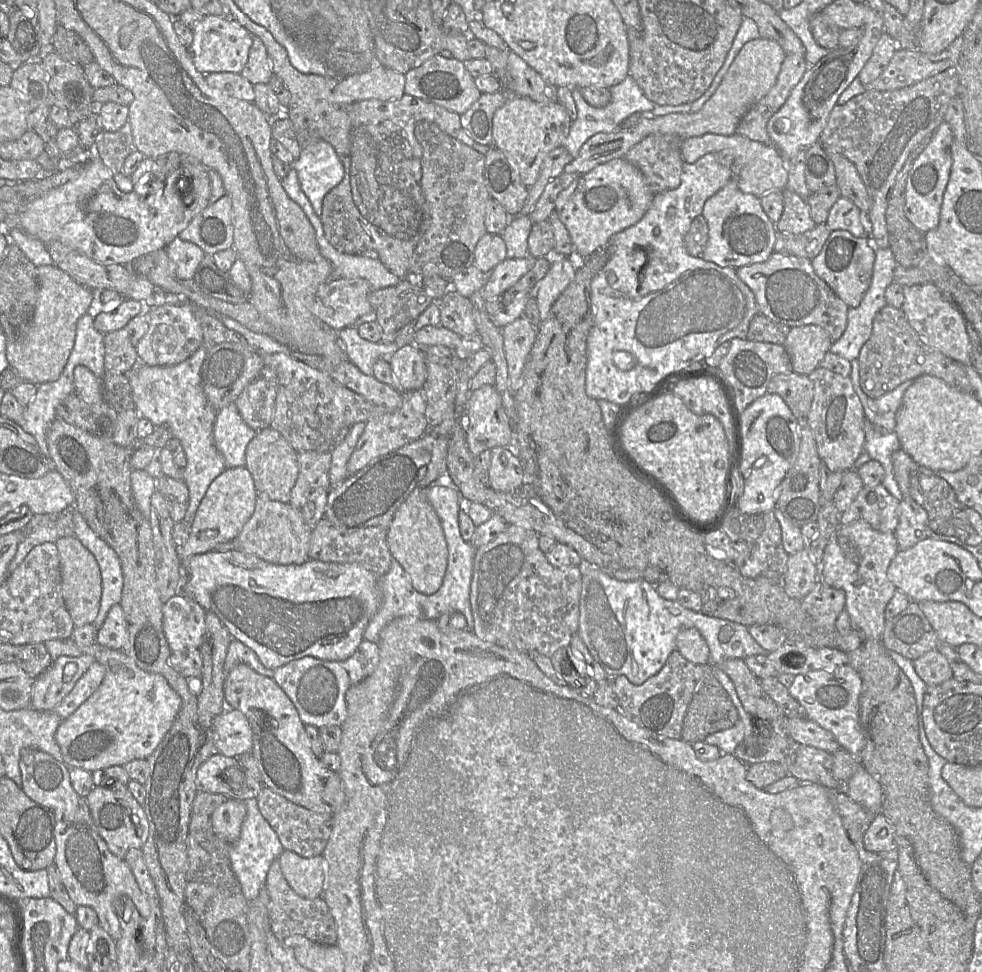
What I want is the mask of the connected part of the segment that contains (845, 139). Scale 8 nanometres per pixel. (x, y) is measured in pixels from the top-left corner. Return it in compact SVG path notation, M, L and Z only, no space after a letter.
M954 66L904 88L891 91L865 91L851 98L843 105L836 105L830 113L819 142L824 148L833 149L855 165L870 198L870 239L878 248L889 248L886 210L896 177L912 151L926 136L933 135L944 121L944 115L949 103L958 95L958 86L958 70Z

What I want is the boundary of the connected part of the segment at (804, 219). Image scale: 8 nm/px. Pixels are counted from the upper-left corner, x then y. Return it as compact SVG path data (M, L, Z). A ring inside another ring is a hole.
M784 189L783 213L775 228L780 233L801 234L813 229L816 223L811 218L810 207L807 199L798 194Z

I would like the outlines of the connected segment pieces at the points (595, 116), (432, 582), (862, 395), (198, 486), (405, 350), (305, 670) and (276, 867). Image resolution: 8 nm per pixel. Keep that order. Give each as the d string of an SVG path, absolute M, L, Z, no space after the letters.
M629 74L620 83L608 88L611 99L604 107L593 107L587 103L577 88L571 90L572 97L577 108L577 117L572 121L569 133L563 141L563 146L575 158L582 145L593 135L597 133L611 133L620 129L621 123L634 113L652 112L654 104L650 101L636 81Z
M416 488L397 510L387 530L387 544L418 592L431 595L438 591L447 569L448 548L440 519L426 499L426 489Z
M852 360L850 379L864 409L865 418L882 432L892 432L903 395L914 380L908 380L883 396L872 399L860 387L858 361Z
M204 344L200 348L198 348L189 358L187 358L185 361L179 364L161 367L161 366L147 366L147 365L139 363L129 373L124 374L128 376L129 383L132 389L133 400L135 403L135 409L137 410L139 415L141 417L149 419L155 427L158 427L161 425L167 425L171 430L173 438L179 439L182 444L182 447L186 455L186 459L187 459L187 464L186 464L186 467L184 468L184 481L186 485L188 486L188 490L189 490L189 507L186 512L186 516L184 520L189 521L190 523L193 522L197 509L199 508L199 505L201 501L203 500L209 486L226 469L224 458L220 454L218 449L216 448L216 445L214 442L214 436L213 436L214 424L215 424L218 412L208 402L205 396L205 393L203 391L203 388L202 388L202 383L201 383L201 369L202 369L202 365L205 360L206 354L207 354L207 346Z
M409 344L397 350L388 360L400 387L408 392L420 390L427 376L424 347Z
M363 639L352 656L344 661L326 661L305 656L274 670L274 681L294 704L304 725L316 728L342 726L347 718L347 690L370 676L380 660L377 643Z
M278 858L271 864L265 882L270 901L268 913L270 927L279 941L291 935L302 935L320 945L337 944L337 933L334 917L322 897L306 899L296 894L287 883Z

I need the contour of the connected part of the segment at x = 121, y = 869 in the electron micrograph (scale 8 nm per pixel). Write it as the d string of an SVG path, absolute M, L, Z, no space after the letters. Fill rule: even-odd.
M80 797L80 804L73 818L56 821L55 864L71 900L77 906L89 906L97 913L100 926L114 941L121 937L121 926L113 901L120 896L128 896L137 911L144 918L150 915L150 905L141 891L134 874L124 859L115 856L106 842L98 834L86 798Z

